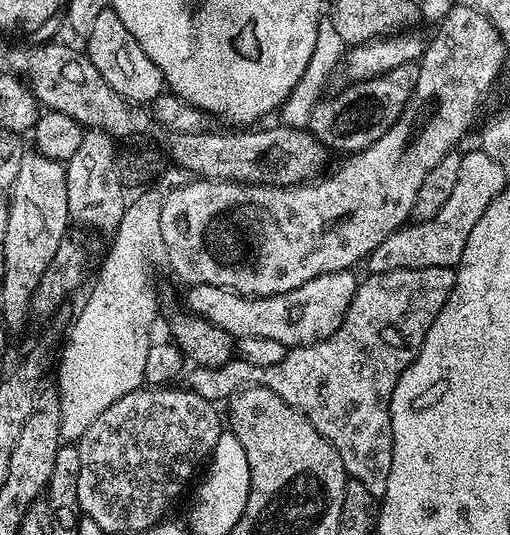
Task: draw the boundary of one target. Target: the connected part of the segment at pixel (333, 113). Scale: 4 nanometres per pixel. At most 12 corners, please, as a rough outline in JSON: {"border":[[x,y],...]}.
{"border":[[413,65],[312,106],[307,128],[345,155],[375,144],[409,104]]}

